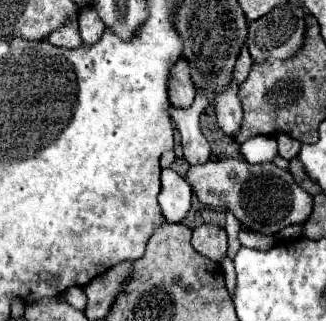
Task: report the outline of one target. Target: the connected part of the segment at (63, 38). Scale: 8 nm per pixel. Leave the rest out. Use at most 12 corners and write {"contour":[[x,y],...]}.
{"contour":[[65,24],[47,42],[67,50],[81,46],[79,26]]}

